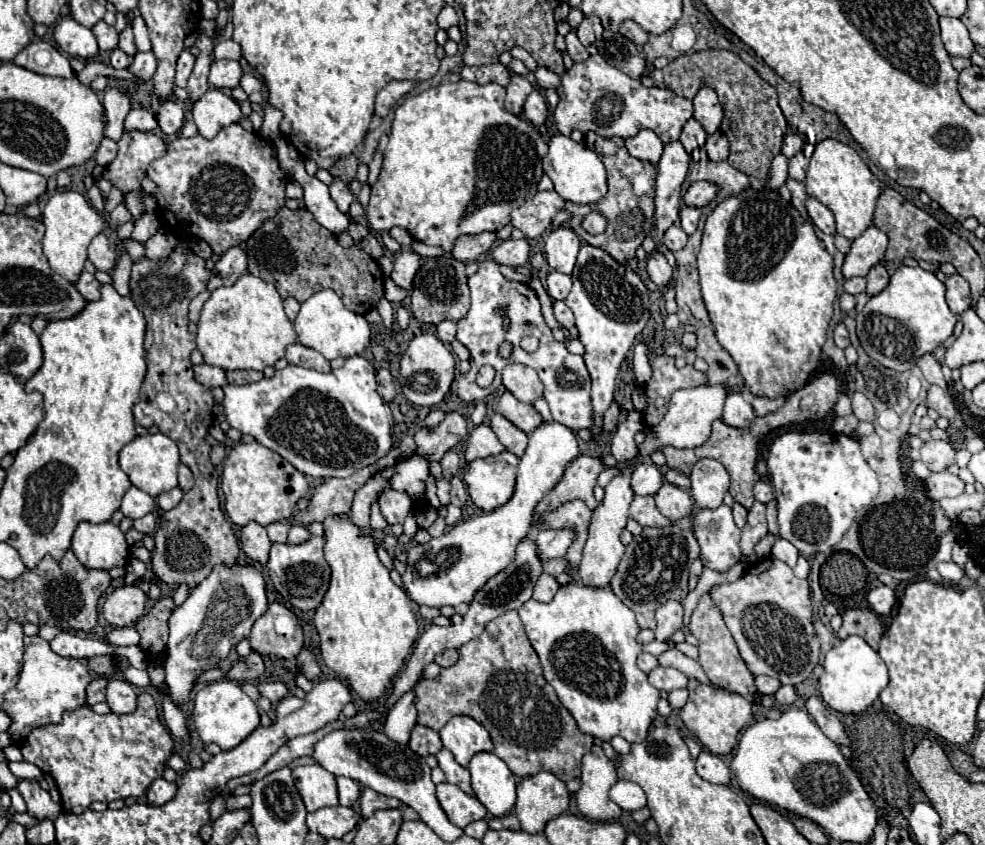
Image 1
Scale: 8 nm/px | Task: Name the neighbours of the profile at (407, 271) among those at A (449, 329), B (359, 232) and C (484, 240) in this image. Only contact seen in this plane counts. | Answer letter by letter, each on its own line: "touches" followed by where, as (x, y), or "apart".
A: apart
B: apart
C: apart

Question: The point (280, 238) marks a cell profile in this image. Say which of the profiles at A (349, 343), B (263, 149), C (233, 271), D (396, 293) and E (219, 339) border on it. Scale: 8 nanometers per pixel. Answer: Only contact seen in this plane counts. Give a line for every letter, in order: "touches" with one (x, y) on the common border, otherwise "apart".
A: touches (339, 299)
B: touches (265, 221)
C: touches (246, 260)
D: touches (383, 286)
E: touches (268, 282)

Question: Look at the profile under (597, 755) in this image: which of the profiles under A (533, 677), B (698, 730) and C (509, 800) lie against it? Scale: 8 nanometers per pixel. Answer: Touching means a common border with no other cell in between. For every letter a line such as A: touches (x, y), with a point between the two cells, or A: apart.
A: touches (581, 759)
B: apart
C: apart

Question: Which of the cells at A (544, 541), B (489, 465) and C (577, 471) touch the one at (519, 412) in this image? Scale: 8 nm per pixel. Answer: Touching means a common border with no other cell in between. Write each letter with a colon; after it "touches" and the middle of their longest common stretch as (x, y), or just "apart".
A: apart
B: apart
C: apart

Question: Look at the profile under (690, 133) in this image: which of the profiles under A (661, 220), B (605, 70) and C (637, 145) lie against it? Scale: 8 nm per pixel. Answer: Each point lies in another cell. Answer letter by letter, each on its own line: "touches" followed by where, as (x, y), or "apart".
A: touches (683, 146)
B: touches (683, 126)
C: apart

